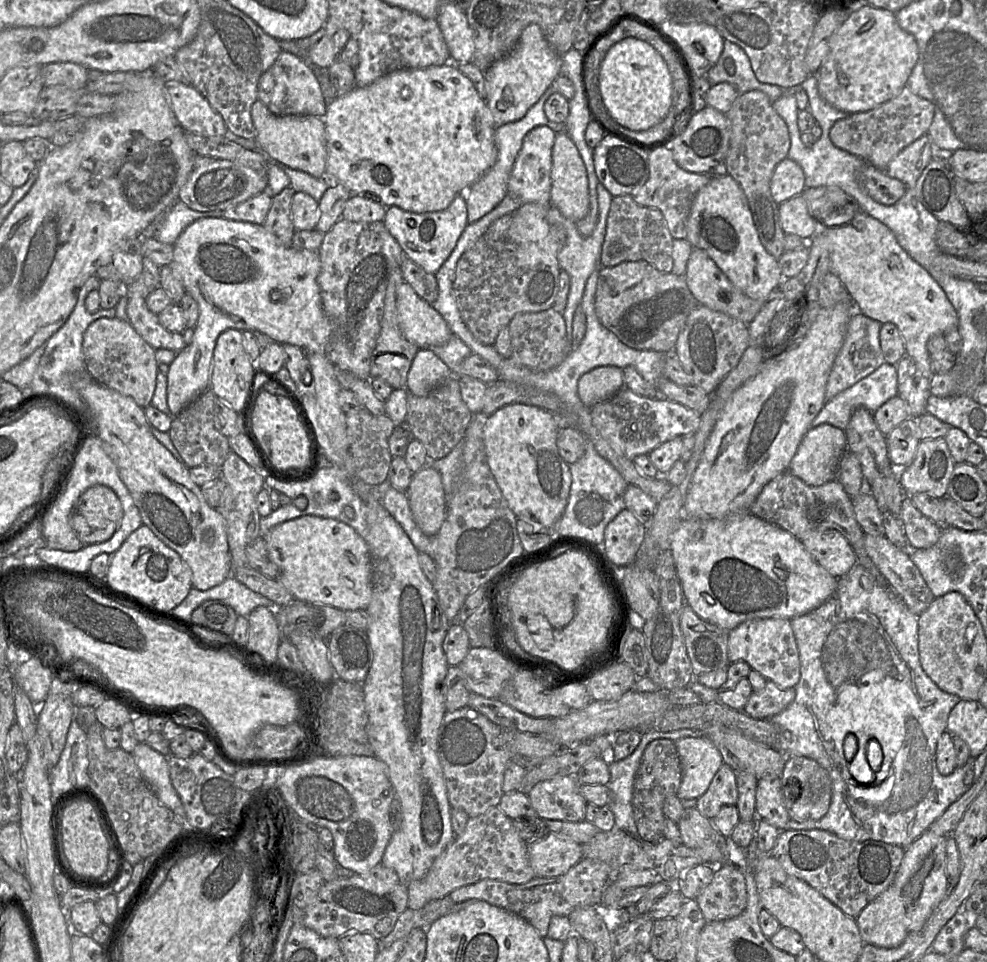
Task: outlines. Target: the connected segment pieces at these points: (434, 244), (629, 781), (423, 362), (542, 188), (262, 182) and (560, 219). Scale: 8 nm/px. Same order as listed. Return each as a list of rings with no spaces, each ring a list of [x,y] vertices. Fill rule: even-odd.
[[[465,192],[457,195],[442,211],[412,213],[396,206],[386,207],[383,224],[405,255],[428,273],[435,274],[448,259],[468,224]]]
[[[692,729],[641,732],[641,741],[630,756],[619,761],[609,760],[610,780],[607,783],[610,791],[610,801],[607,806],[614,814],[615,827],[635,838],[639,837],[632,809],[633,784],[646,746],[651,741],[661,738],[677,741],[685,737],[703,736],[701,732]]]
[[[419,349],[408,372],[406,390],[424,397],[452,376],[451,370],[431,349]]]
[[[537,126],[526,134],[509,177],[507,195],[514,196],[522,204],[550,202],[552,149],[555,137],[556,133],[547,126]]]
[[[195,155],[193,169],[179,191],[178,201],[199,212],[224,211],[267,190],[267,185],[266,170],[255,170],[230,160]]]
[[[598,183],[597,185],[597,196],[598,220],[592,234],[587,237],[582,236],[578,231],[576,223],[564,217],[557,208],[551,207],[547,213],[547,220],[549,223],[556,226],[561,226],[566,231],[566,241],[559,251],[557,258],[561,270],[567,272],[570,277],[570,290],[566,308],[563,313],[566,324],[566,336],[569,340],[572,340],[571,323],[573,322],[574,313],[581,304],[586,282],[589,276],[594,271],[596,265],[600,262],[602,246],[606,235],[607,219],[613,196],[601,183]]]

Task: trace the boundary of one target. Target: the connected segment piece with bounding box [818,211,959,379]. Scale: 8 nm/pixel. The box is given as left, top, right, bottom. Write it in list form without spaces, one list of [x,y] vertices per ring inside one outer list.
[[[859,211],[853,219],[835,228],[818,230],[827,240],[831,269],[850,295],[855,311],[860,312],[879,323],[893,323],[904,340],[906,355],[921,371],[931,379],[931,356],[927,350],[929,338],[935,334],[944,334],[948,329],[958,327],[957,312],[938,282],[900,246],[894,233],[883,223]]]

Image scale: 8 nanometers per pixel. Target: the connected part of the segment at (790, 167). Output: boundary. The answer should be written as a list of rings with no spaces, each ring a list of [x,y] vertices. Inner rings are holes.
[[[786,157],[774,169],[770,190],[776,203],[801,194],[805,190],[805,175],[799,164]]]

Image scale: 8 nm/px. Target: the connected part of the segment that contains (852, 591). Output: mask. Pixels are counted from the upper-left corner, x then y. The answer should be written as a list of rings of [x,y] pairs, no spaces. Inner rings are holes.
[[[857,563],[846,574],[838,578],[836,590],[830,598],[817,608],[790,620],[799,651],[800,679],[794,687],[796,693],[794,700],[783,711],[769,720],[778,728],[778,752],[786,757],[802,756],[816,761],[829,773],[832,782],[832,797],[829,810],[824,817],[819,820],[807,820],[804,822],[790,819],[785,830],[818,829],[831,832],[844,840],[856,842],[874,840],[907,848],[969,788],[964,784],[965,768],[959,770],[956,767],[949,775],[942,775],[937,768],[936,747],[938,739],[942,733],[947,731],[949,714],[961,699],[957,695],[942,691],[924,672],[918,651],[918,617],[908,609],[903,600],[889,586],[889,583],[888,586],[881,586],[869,571]],[[849,733],[854,734],[858,740],[858,750],[851,762],[856,759],[859,751],[863,751],[871,739],[877,740],[882,747],[883,762],[880,770],[875,772],[875,779],[872,785],[858,783],[849,772],[848,764],[851,764],[851,762],[846,761],[843,749],[845,737]]]

